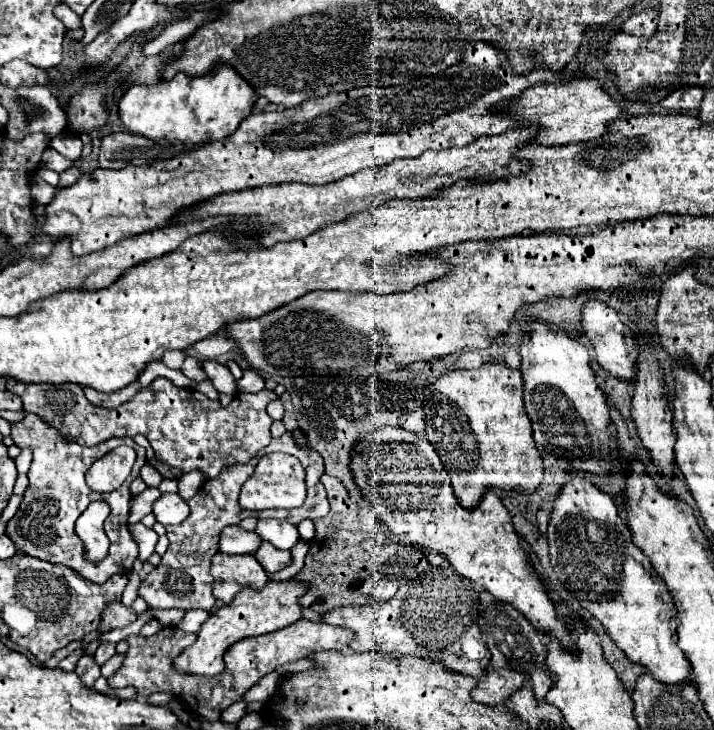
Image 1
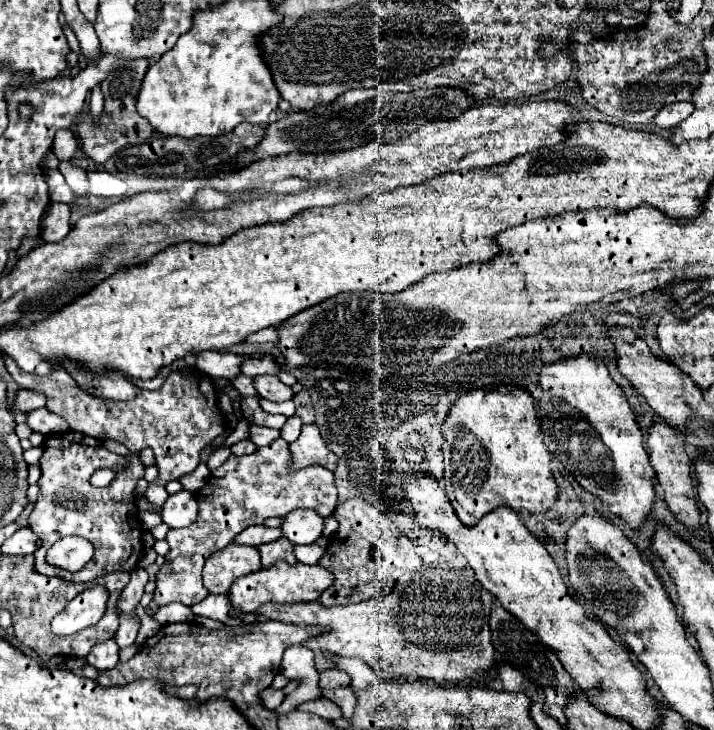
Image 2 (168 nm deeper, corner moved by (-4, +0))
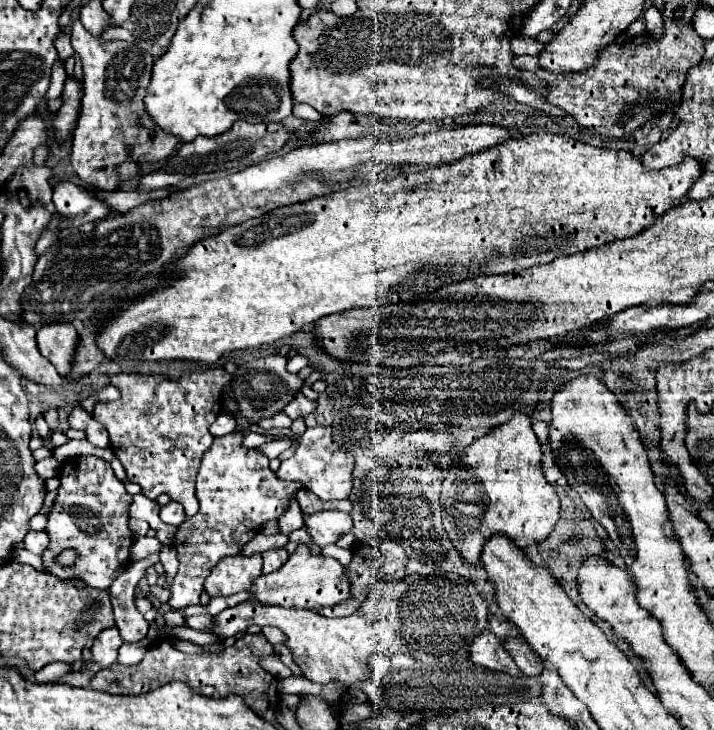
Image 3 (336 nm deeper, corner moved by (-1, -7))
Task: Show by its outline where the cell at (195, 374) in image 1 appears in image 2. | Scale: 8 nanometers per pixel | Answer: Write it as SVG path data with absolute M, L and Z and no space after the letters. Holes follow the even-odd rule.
M240 374L238 378L234 378L234 380L232 380L232 386L234 386L240 394L246 394L246 396L254 396L254 394L256 394L256 388L254 388L254 378L252 378L252 376Z

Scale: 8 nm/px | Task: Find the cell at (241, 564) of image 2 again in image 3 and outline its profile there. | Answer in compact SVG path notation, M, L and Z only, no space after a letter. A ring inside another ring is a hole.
M229 555L213 567L205 581L205 593L209 597L233 595L239 591L249 591L253 579L261 575L261 555Z

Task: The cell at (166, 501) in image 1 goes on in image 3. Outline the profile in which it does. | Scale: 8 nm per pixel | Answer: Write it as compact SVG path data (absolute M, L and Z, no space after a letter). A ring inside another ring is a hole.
M171 501L171 503L167 503L165 507L161 507L161 519L163 519L167 525L179 527L179 525L185 521L185 511L183 511L181 503Z

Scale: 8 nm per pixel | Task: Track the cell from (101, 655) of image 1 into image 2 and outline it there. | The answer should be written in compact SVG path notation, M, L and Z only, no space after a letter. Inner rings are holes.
M122 616L122 618L120 618L120 628L118 628L114 640L118 642L120 648L126 648L126 646L134 644L138 630L140 630L140 620L132 620L132 618Z

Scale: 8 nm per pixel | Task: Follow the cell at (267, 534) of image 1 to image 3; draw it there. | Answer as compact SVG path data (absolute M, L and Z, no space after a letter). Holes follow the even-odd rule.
M319 511L305 515L305 529L315 545L325 547L351 531L351 517L343 511Z

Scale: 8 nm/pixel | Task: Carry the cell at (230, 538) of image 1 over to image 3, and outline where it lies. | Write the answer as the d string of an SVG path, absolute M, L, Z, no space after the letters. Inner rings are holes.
M257 533L245 547L243 547L243 555L253 555L253 553L265 553L269 549L277 549L277 547L285 547L287 545L287 535L263 535Z

